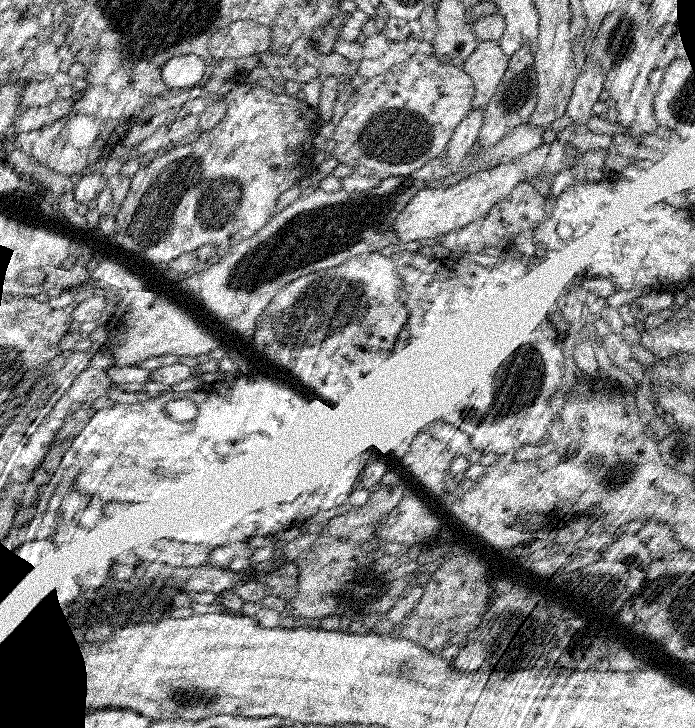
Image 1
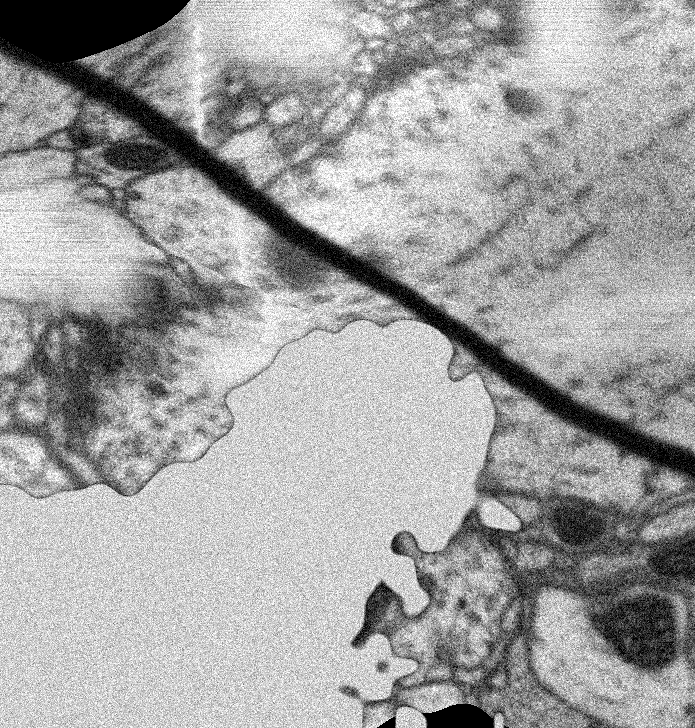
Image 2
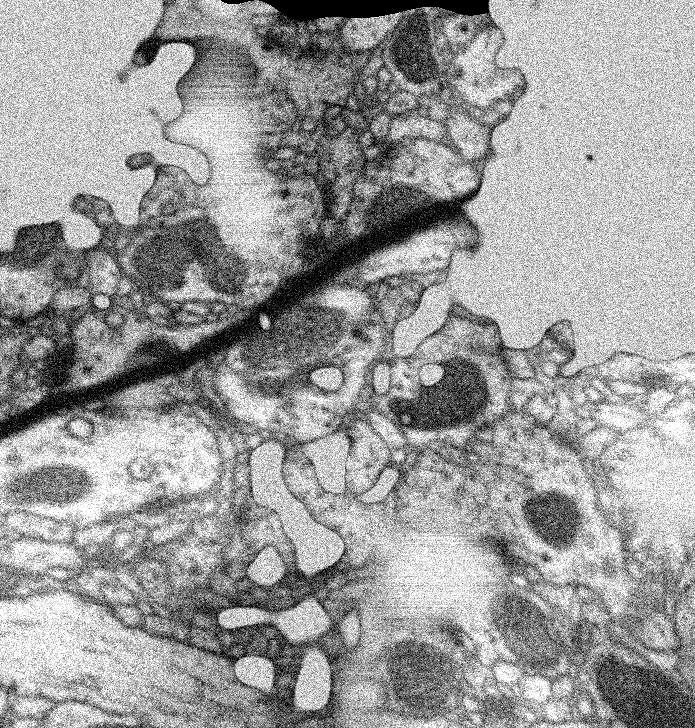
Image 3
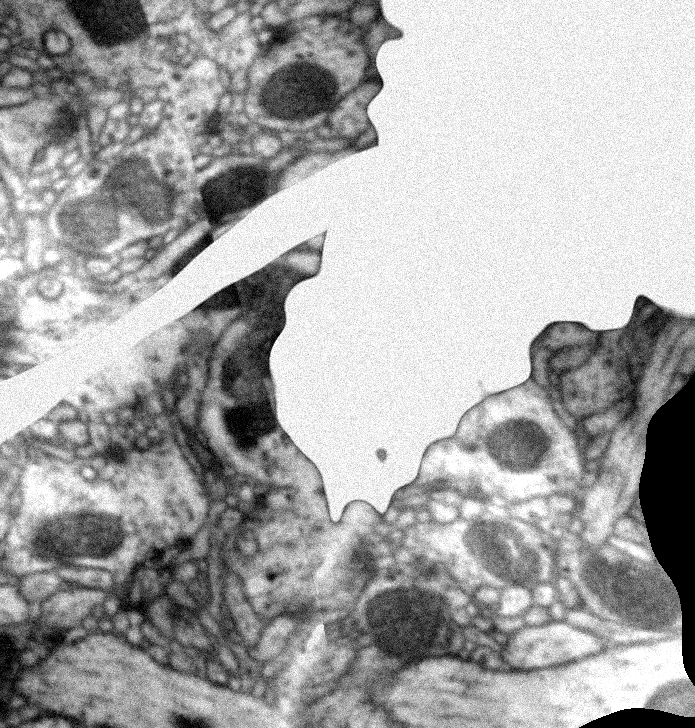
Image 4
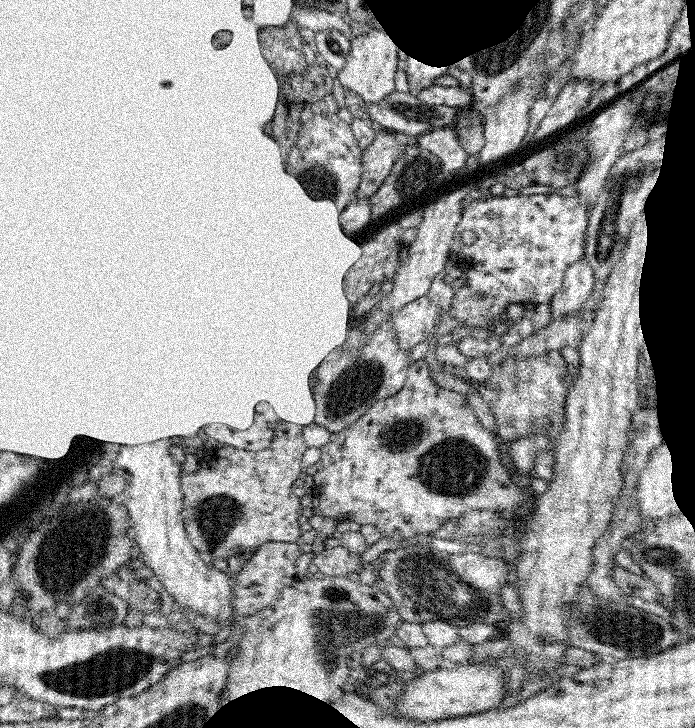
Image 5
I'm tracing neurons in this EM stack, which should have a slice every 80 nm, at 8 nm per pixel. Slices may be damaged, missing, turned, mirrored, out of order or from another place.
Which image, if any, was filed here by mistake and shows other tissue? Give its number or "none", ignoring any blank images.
2

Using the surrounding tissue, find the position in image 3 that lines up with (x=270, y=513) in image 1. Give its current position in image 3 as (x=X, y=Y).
(x=122, y=490)

